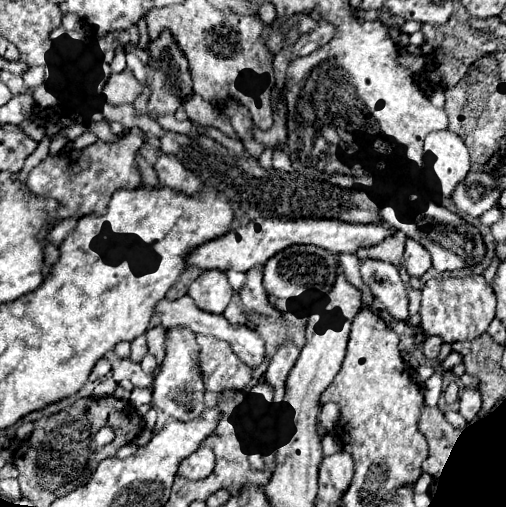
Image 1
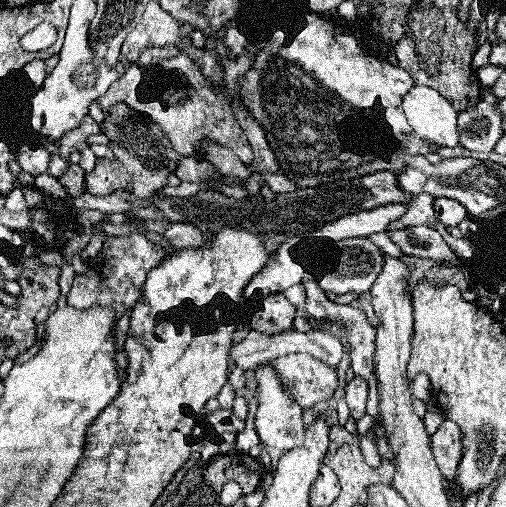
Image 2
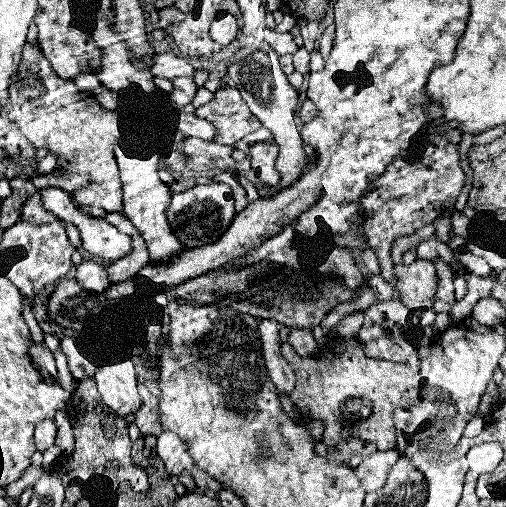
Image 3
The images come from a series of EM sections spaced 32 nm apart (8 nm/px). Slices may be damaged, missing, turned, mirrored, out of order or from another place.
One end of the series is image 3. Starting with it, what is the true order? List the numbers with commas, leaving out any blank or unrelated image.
3, 1, 2

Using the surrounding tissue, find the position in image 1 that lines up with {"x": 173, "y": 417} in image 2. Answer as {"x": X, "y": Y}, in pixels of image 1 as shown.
{"x": 83, "y": 341}

